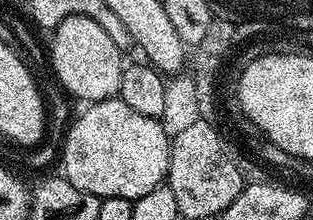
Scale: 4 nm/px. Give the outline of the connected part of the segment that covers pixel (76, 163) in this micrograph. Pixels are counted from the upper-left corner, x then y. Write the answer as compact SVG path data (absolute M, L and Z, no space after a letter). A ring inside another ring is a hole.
M119 96L109 97L106 101L98 101L87 106L88 109L72 126L68 129L68 138L65 139L64 145L62 141L62 159L64 155L64 169L62 176L70 183L74 183L74 187L78 187L78 191L90 191L90 195L95 197L121 197L122 199L130 199L137 201L142 195L147 195L149 191L154 191L154 187L165 184L168 175L168 155L170 152L170 133L160 126L161 122L154 117L146 115L138 115L138 111L134 111L134 107L126 107L126 103L120 100Z

